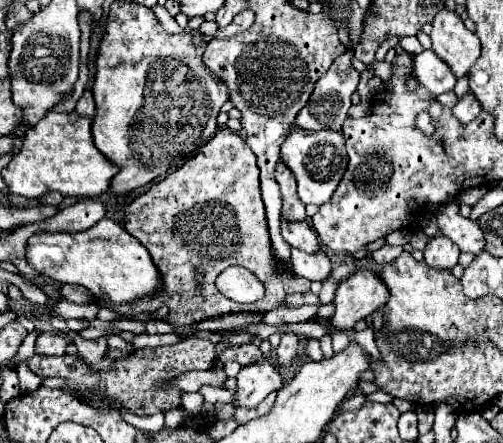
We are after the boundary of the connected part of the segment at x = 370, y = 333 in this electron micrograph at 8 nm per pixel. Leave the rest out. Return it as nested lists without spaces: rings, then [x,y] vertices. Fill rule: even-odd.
[[[369,316],[366,319],[367,328],[362,331],[356,331],[354,333],[354,340],[356,343],[359,343],[368,354],[370,354],[374,358],[380,358],[380,352],[375,344],[374,340],[374,329],[373,329],[373,320],[372,317]]]

